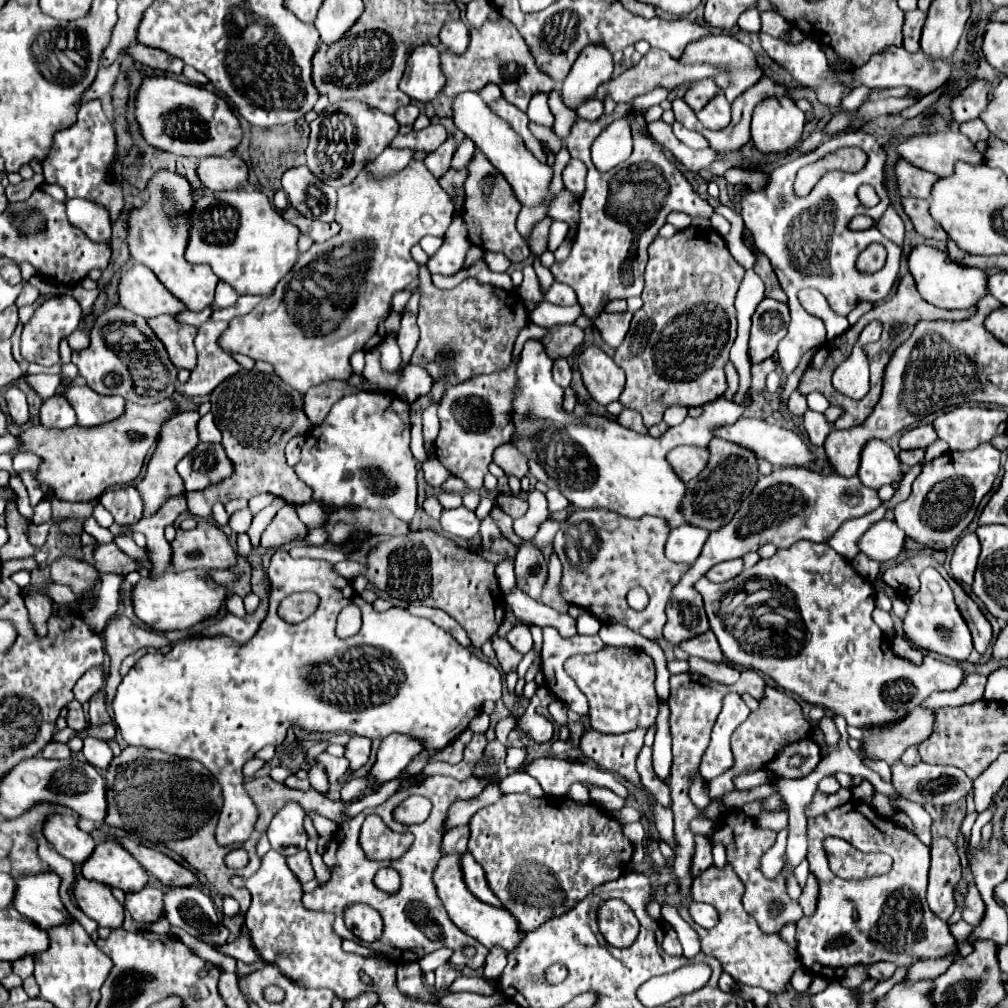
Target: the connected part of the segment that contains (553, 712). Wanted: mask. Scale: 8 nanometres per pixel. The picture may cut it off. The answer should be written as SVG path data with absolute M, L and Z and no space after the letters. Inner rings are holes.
M554 700L548 707L550 715L553 717L555 722L560 726L567 726L568 725L568 717L567 717L567 710L568 707L564 705L559 700Z

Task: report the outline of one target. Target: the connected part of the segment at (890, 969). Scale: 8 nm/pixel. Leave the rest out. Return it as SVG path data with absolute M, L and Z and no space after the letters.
M880 961L870 966L868 975L879 982L890 979L895 973L896 966L890 962Z

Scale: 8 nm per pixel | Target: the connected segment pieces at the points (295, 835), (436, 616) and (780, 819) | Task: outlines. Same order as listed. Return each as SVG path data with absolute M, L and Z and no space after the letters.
M288 803L278 811L268 827L268 839L274 851L278 851L284 857L292 857L298 851L306 849L306 829L302 825L304 811L298 803Z
M412 605L410 607L410 613L412 615L418 615L418 617L426 617L430 621L434 621L436 625L440 625L444 631L448 631L454 639L458 639L460 645L464 647L470 647L470 639L466 635L466 631L448 615L444 613L442 609L434 609L434 607L418 607L418 605Z
M778 809L778 811L764 811L762 815L756 817L760 827L768 827L774 831L782 831L788 825L788 811L786 809Z

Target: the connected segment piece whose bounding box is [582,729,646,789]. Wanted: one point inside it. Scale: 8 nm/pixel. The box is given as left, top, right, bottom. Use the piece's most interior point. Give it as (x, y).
(618, 754)

